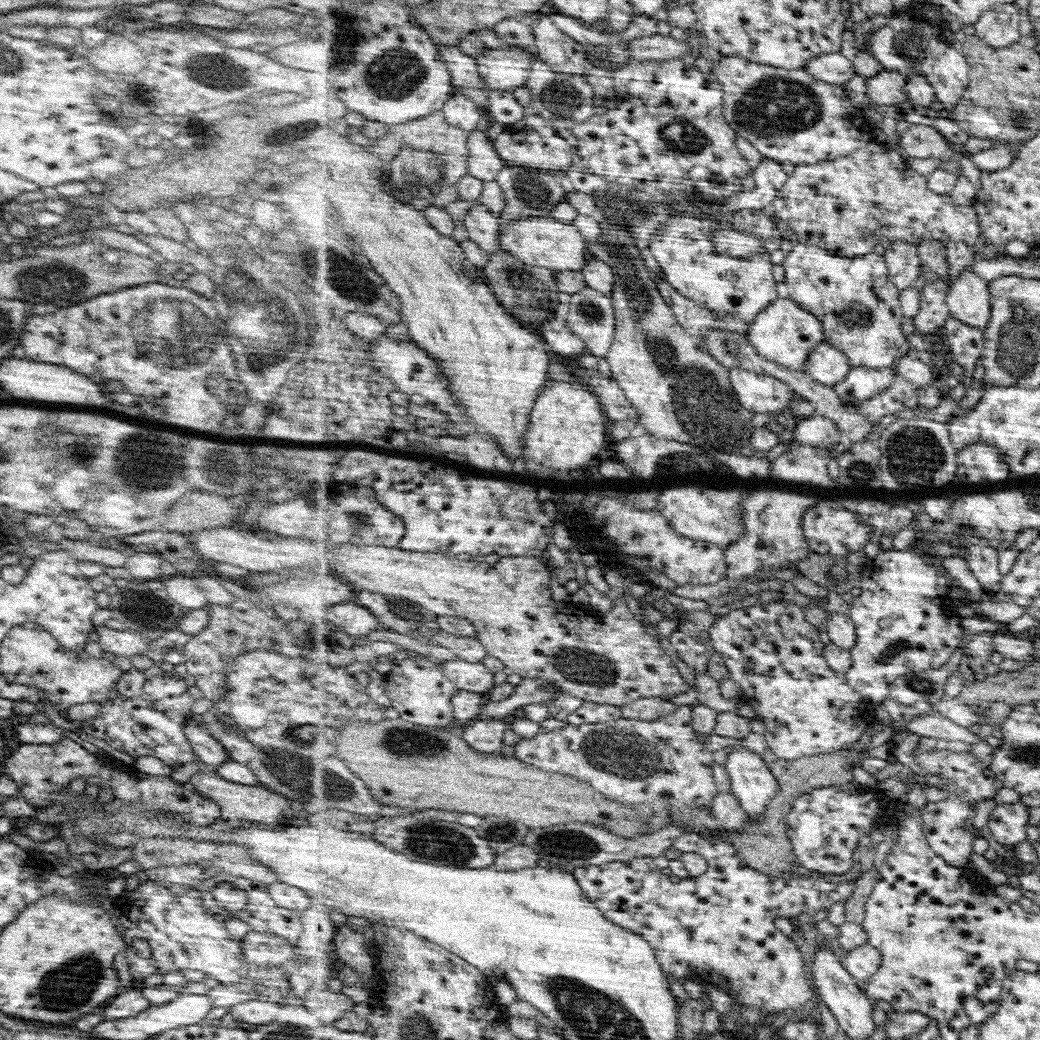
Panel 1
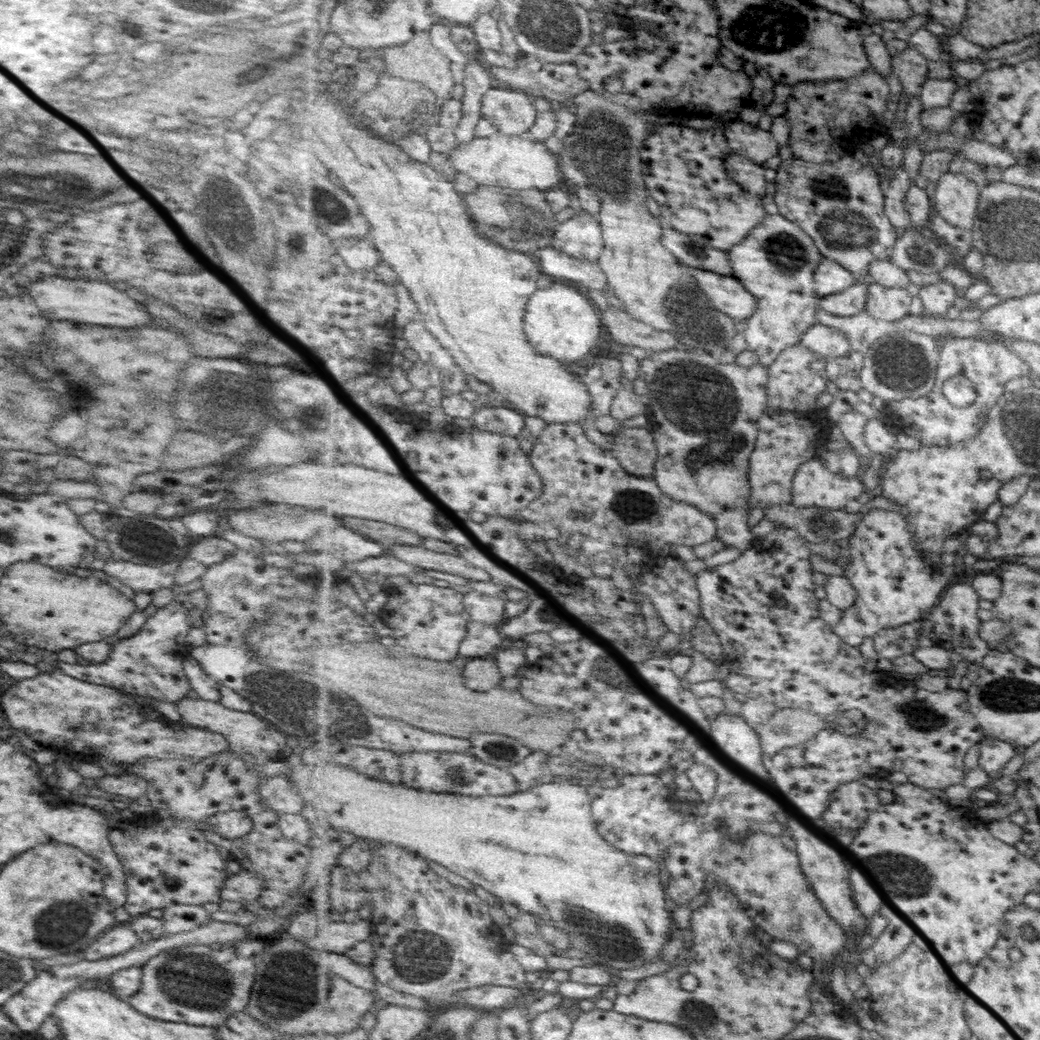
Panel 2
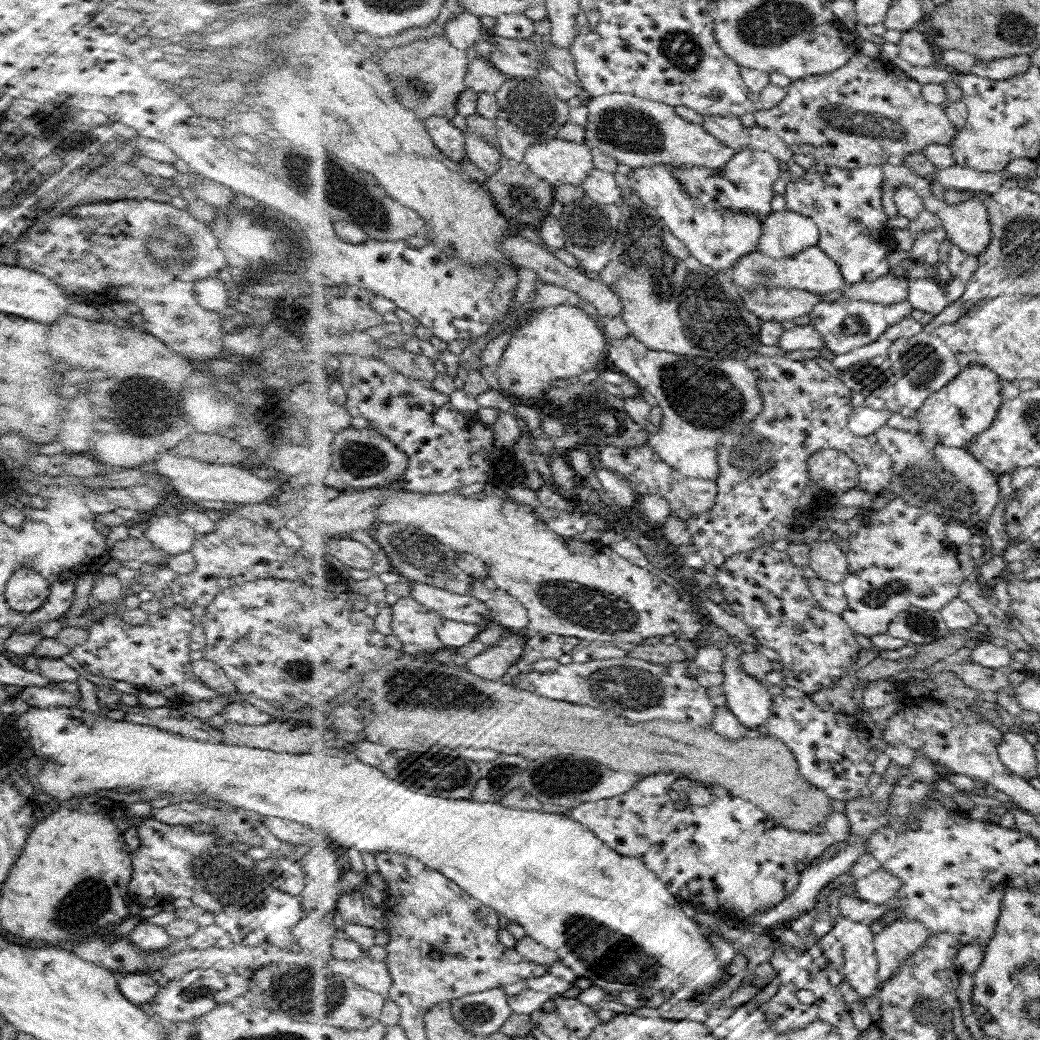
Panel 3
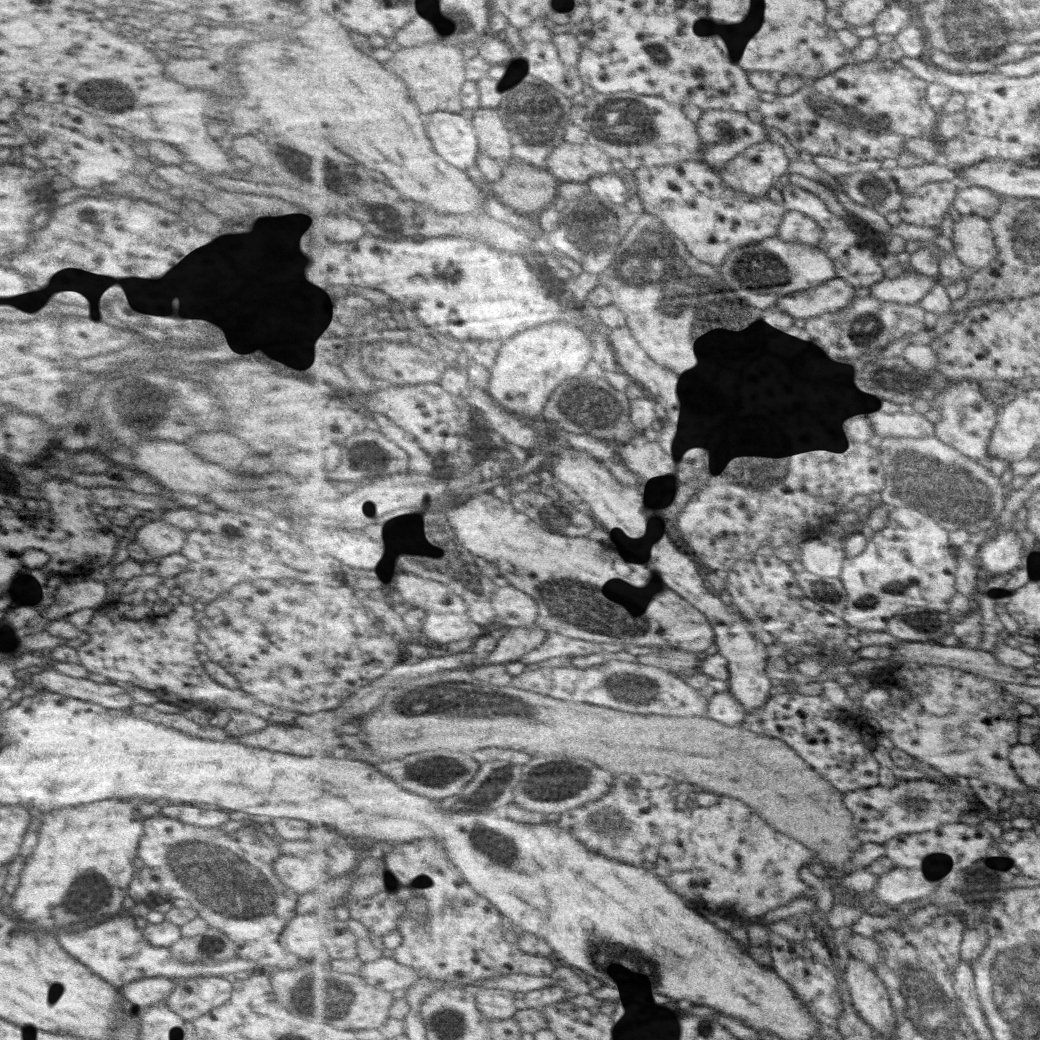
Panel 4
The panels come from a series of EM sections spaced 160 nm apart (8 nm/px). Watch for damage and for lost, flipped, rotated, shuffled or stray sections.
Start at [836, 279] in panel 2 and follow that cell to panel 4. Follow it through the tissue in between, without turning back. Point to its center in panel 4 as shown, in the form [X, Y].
[763, 273]

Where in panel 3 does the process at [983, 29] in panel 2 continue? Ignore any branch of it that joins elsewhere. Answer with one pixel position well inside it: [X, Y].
[1003, 11]

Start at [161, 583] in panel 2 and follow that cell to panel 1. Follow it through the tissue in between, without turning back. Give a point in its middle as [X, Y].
[126, 644]

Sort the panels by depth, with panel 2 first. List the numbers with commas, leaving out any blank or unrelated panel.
2, 1, 3, 4

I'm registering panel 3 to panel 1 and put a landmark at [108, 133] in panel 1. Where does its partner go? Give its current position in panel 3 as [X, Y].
[103, 51]

